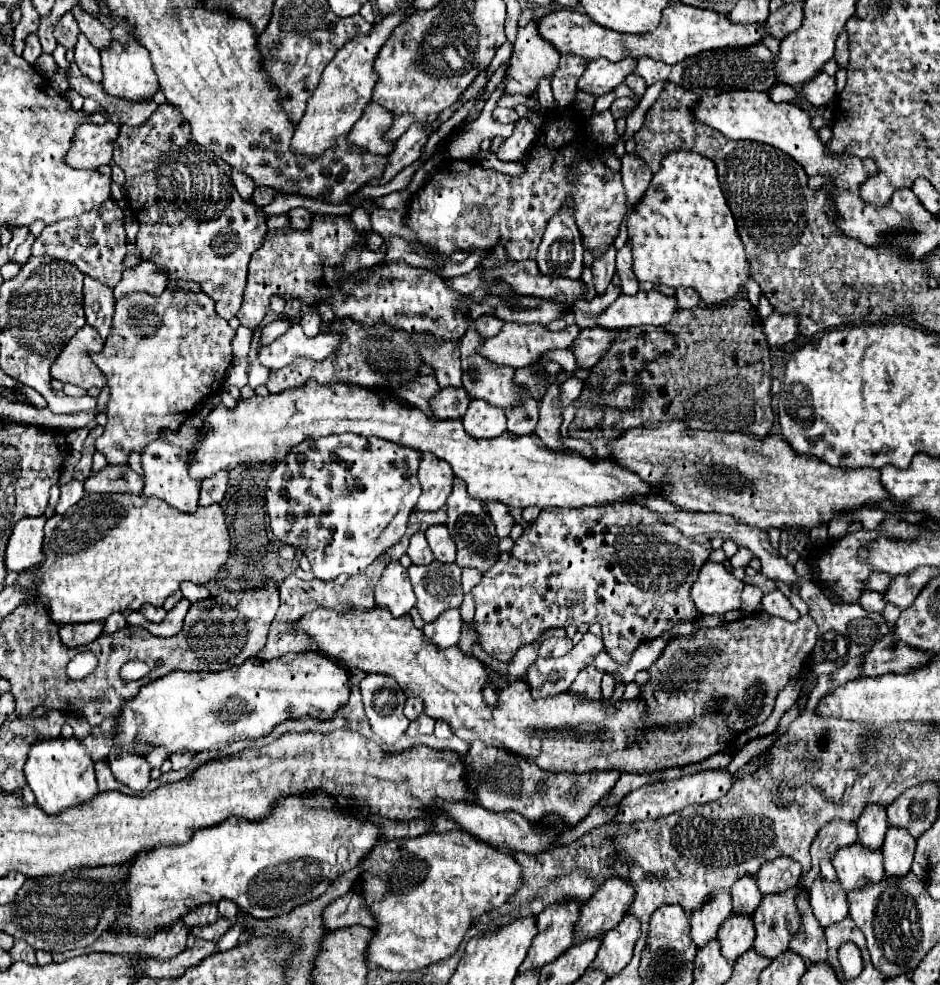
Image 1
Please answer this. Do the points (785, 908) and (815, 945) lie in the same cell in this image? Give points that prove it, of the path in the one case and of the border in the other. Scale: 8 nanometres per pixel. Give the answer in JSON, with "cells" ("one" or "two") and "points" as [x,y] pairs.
{"cells":"two","points":[[790,949],[791,938],[794,938],[794,935],[798,933],[800,925],[802,923],[802,918],[798,909],[798,905],[796,905],[796,888]]}

